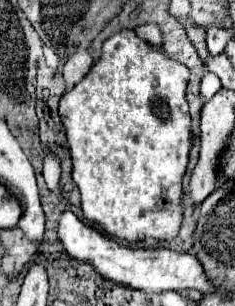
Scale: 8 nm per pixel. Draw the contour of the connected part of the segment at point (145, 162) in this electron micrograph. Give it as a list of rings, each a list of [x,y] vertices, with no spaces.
[[[119,31],[117,35],[113,35],[111,39],[107,39],[103,43],[103,53],[101,59],[91,67],[91,71],[83,77],[81,83],[77,83],[73,89],[69,89],[61,101],[59,101],[59,117],[67,129],[67,139],[69,139],[69,149],[71,149],[71,157],[73,157],[73,179],[81,191],[81,209],[83,215],[93,221],[99,223],[109,235],[117,237],[117,239],[125,239],[129,243],[139,243],[147,237],[153,239],[163,239],[163,241],[171,241],[177,237],[179,227],[181,227],[181,219],[183,219],[183,207],[181,207],[181,197],[183,197],[183,177],[187,171],[187,163],[189,163],[189,151],[193,145],[193,133],[191,133],[191,115],[189,115],[189,105],[185,99],[185,89],[189,83],[189,71],[185,65],[169,59],[163,51],[155,49],[153,45],[145,43],[143,39],[139,39],[135,35],[135,31]]]

